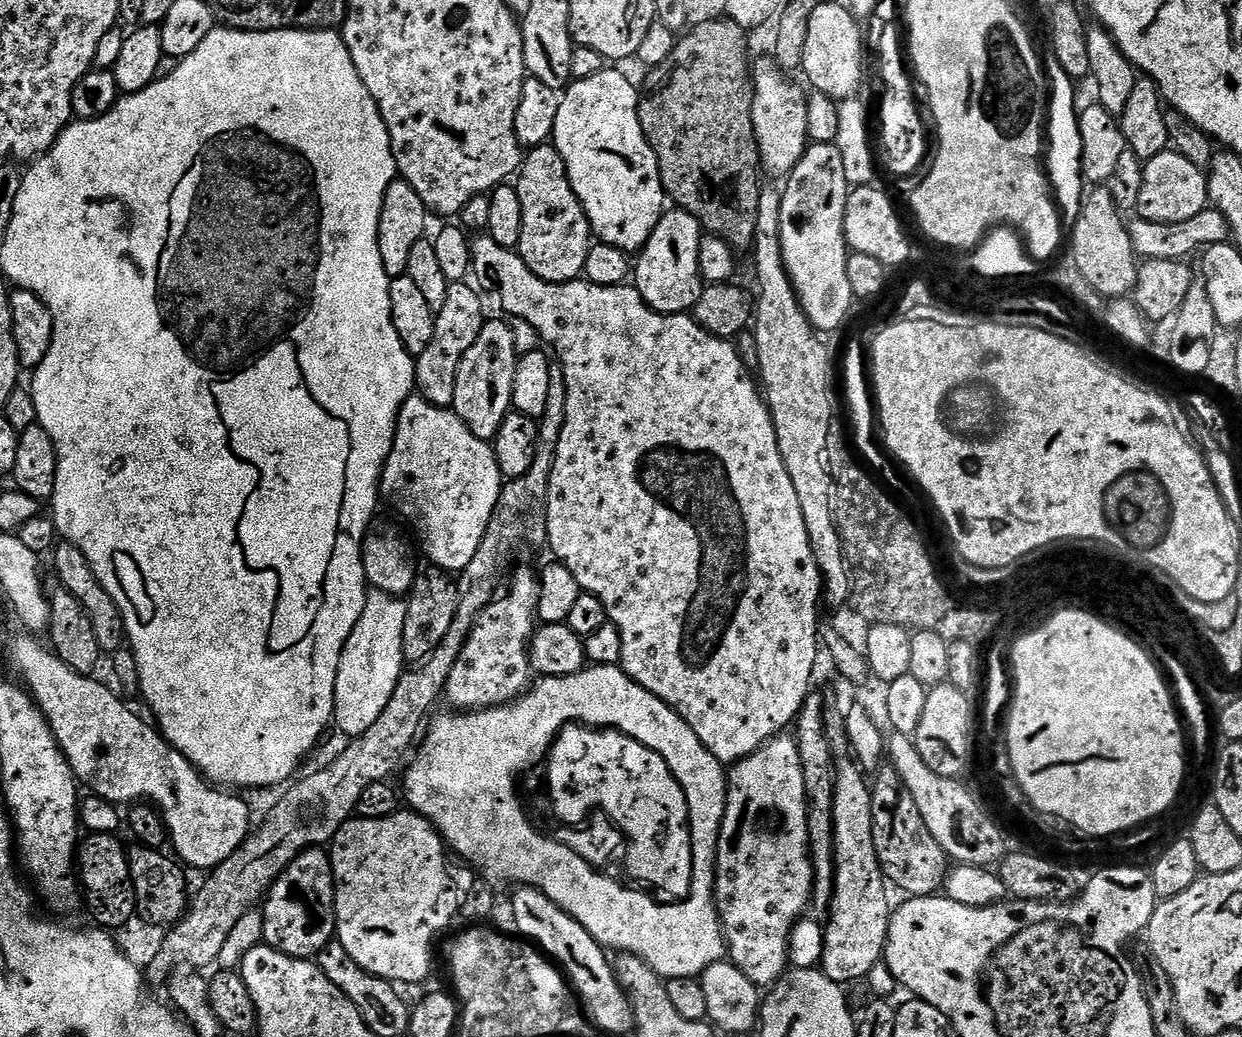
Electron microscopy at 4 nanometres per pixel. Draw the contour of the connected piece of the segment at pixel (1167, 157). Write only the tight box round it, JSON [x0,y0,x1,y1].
[1135,150,1209,222]

